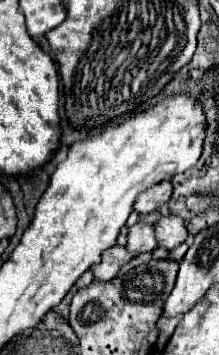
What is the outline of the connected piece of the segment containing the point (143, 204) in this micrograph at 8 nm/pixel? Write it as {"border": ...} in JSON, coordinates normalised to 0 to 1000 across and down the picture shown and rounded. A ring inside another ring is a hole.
{"border":[[[735,510],[717,521],[699,521],[689,532],[671,532],[662,544],[644,544],[616,566],[616,594],[662,606],[662,600],[699,600],[717,594],[726,583],[744,583],[772,561],[781,561],[781,544],[790,544],[790,521],[781,510]]]}

